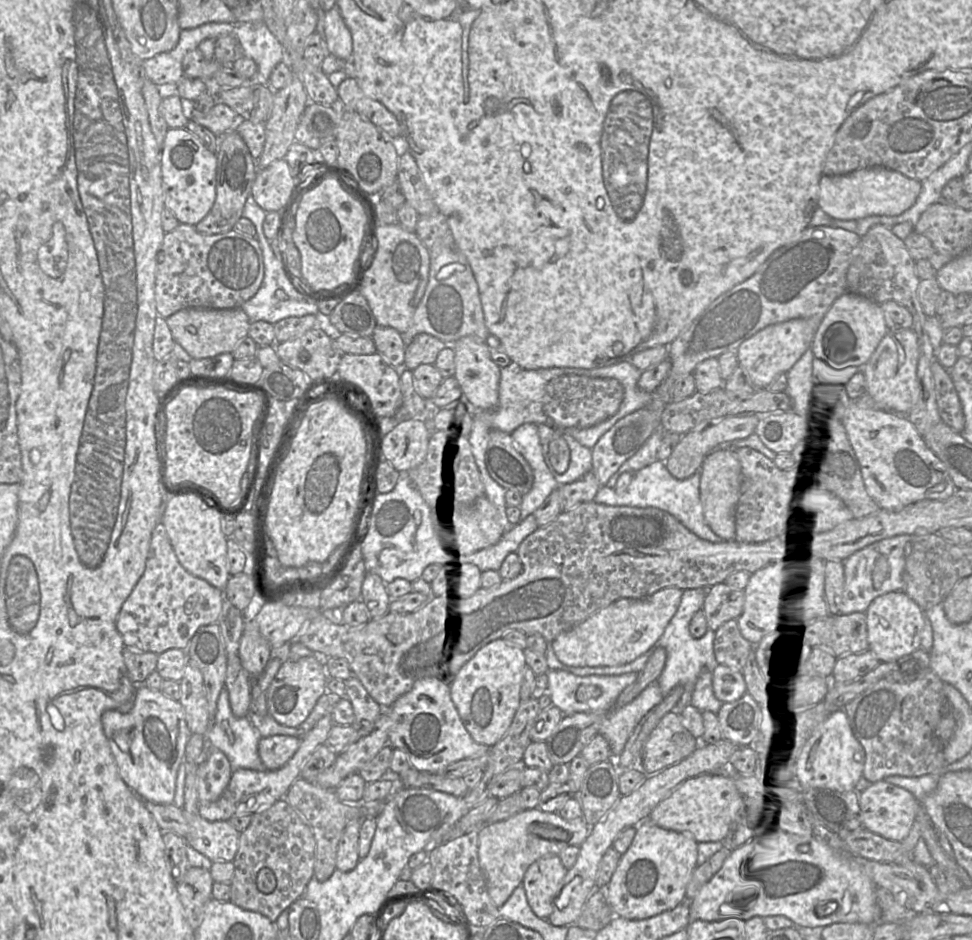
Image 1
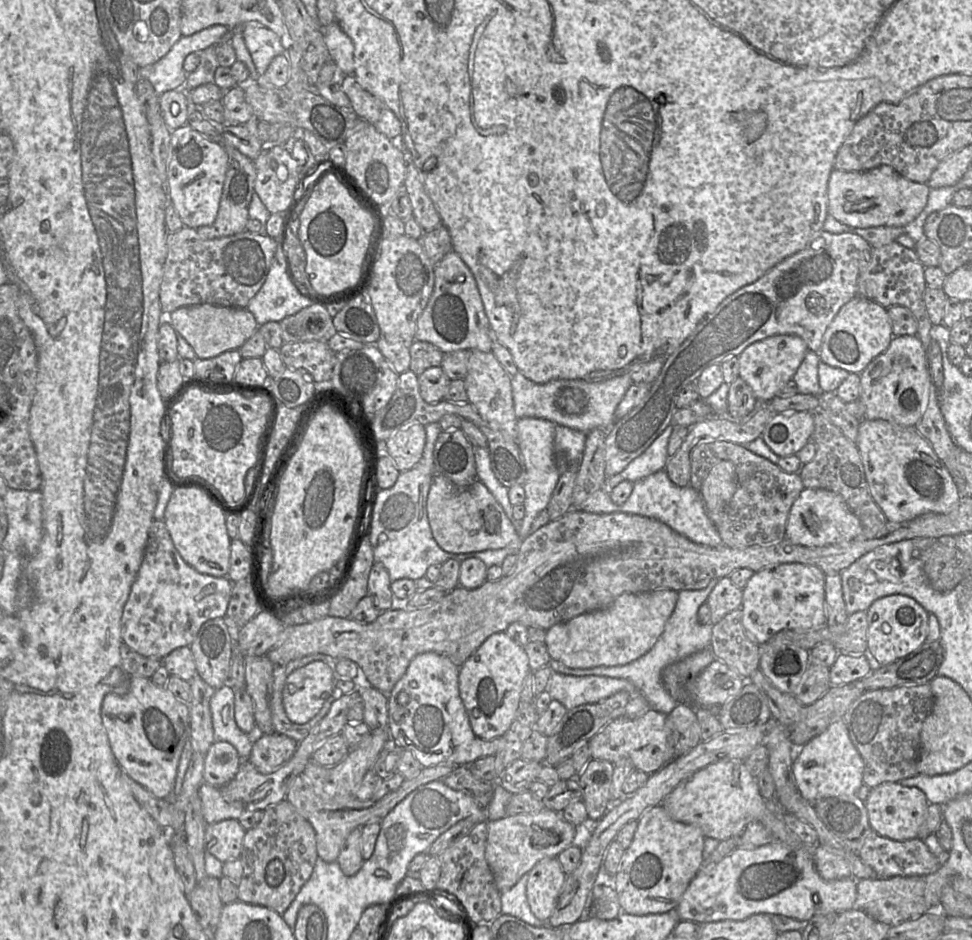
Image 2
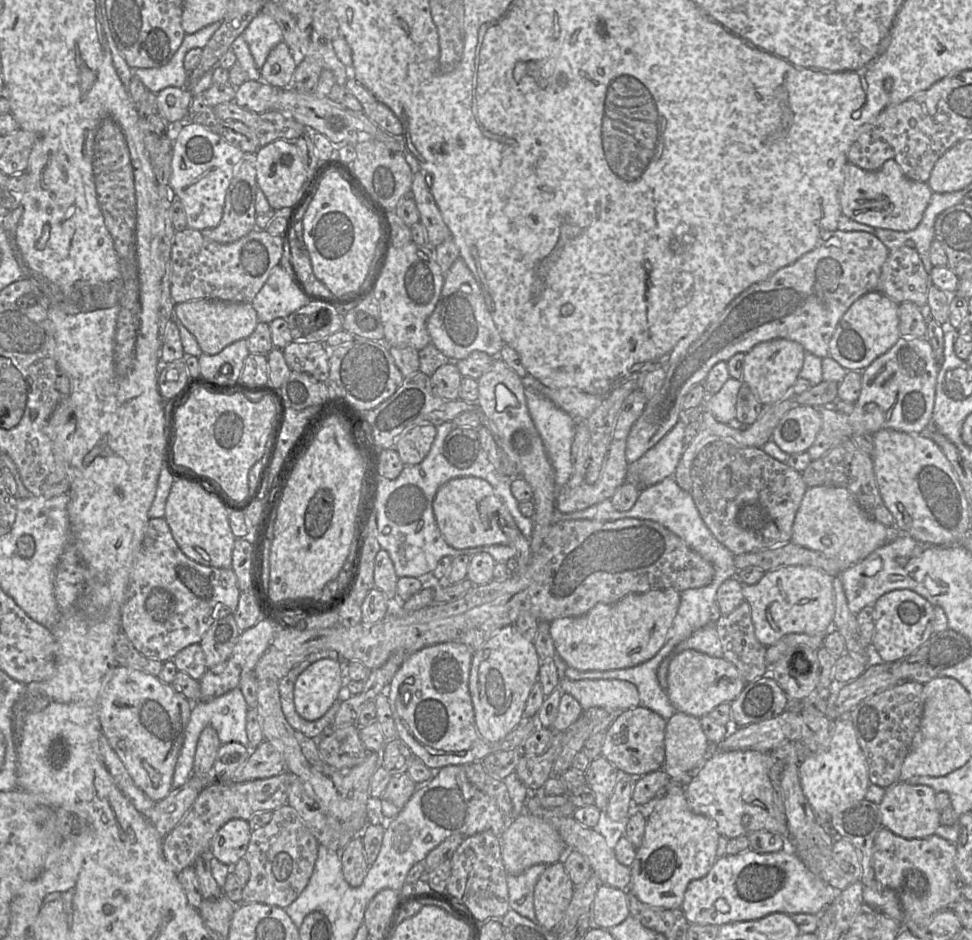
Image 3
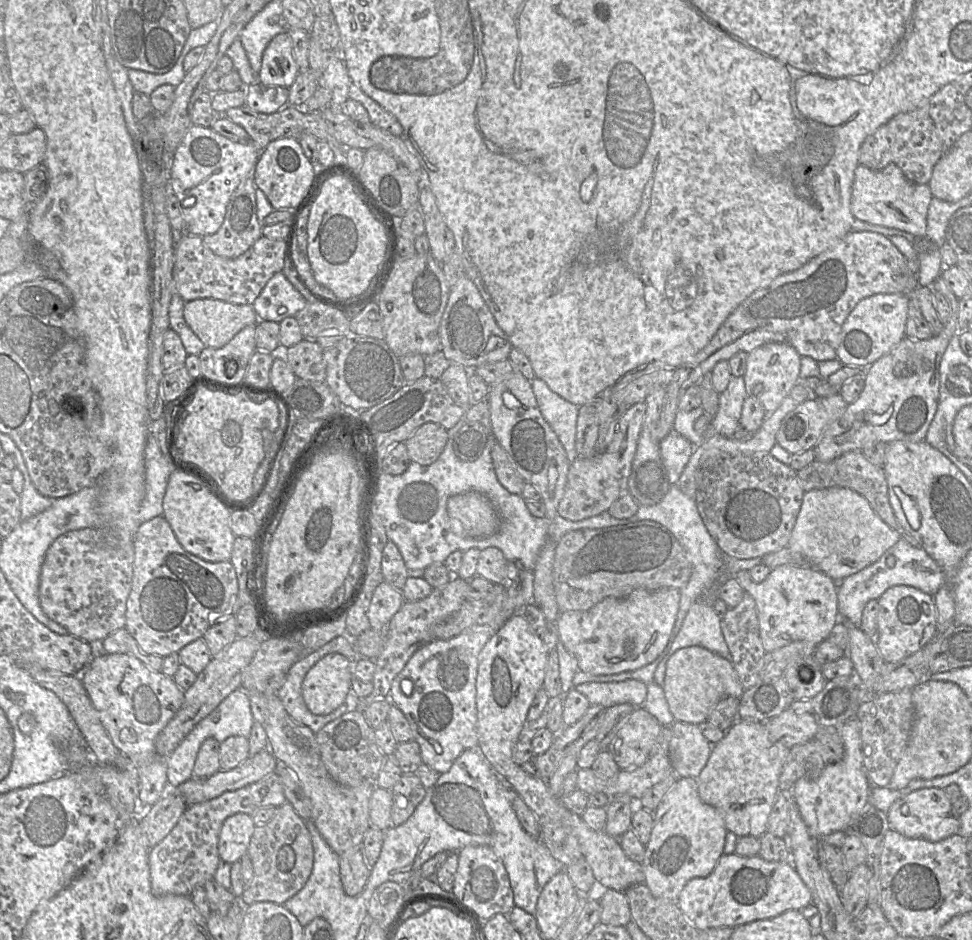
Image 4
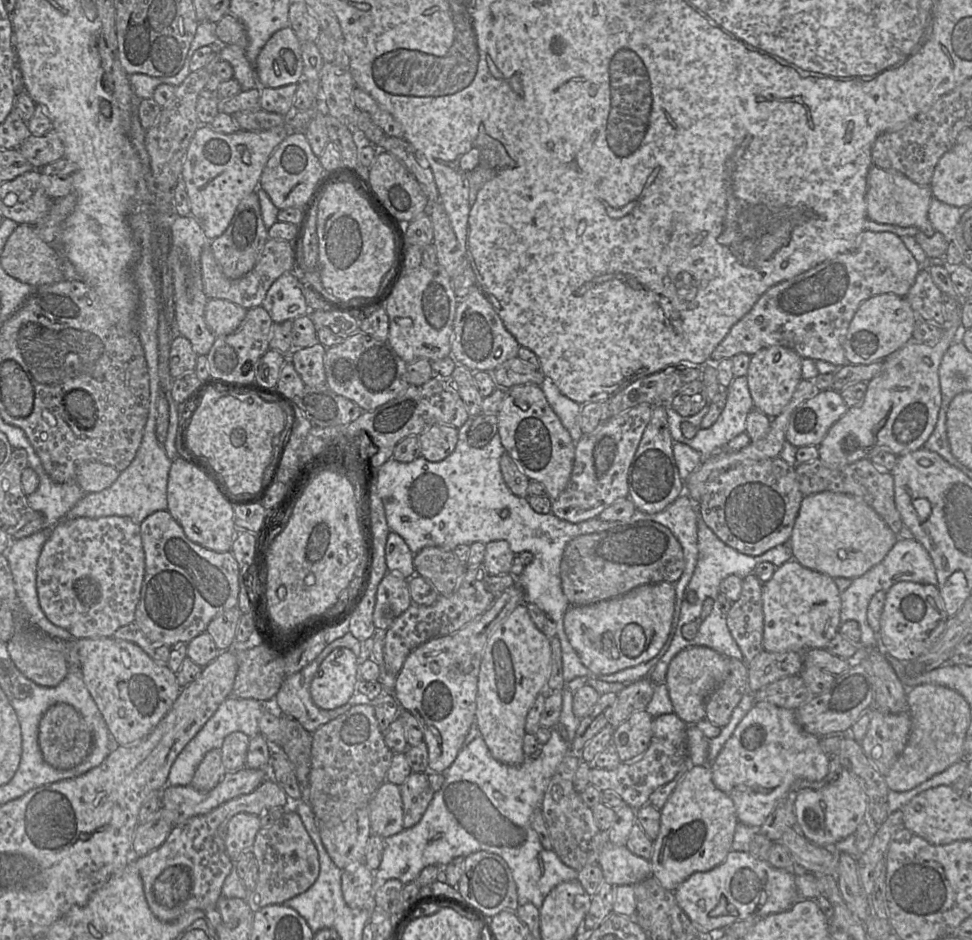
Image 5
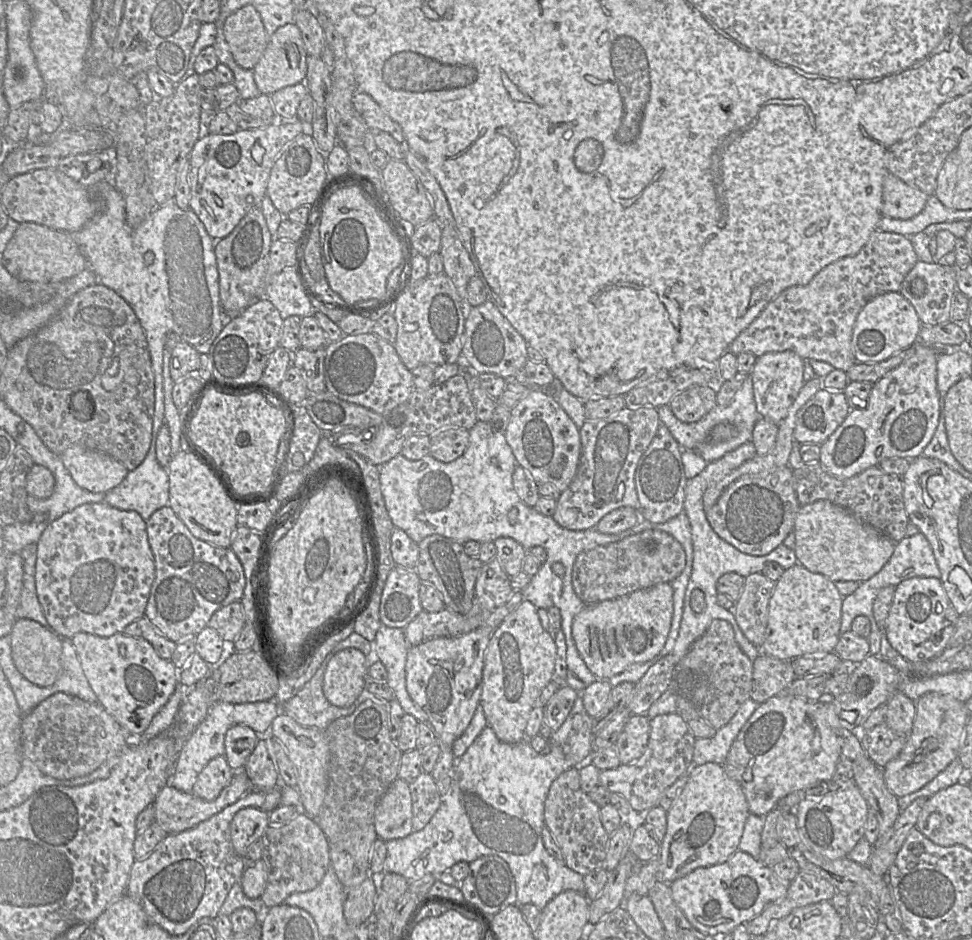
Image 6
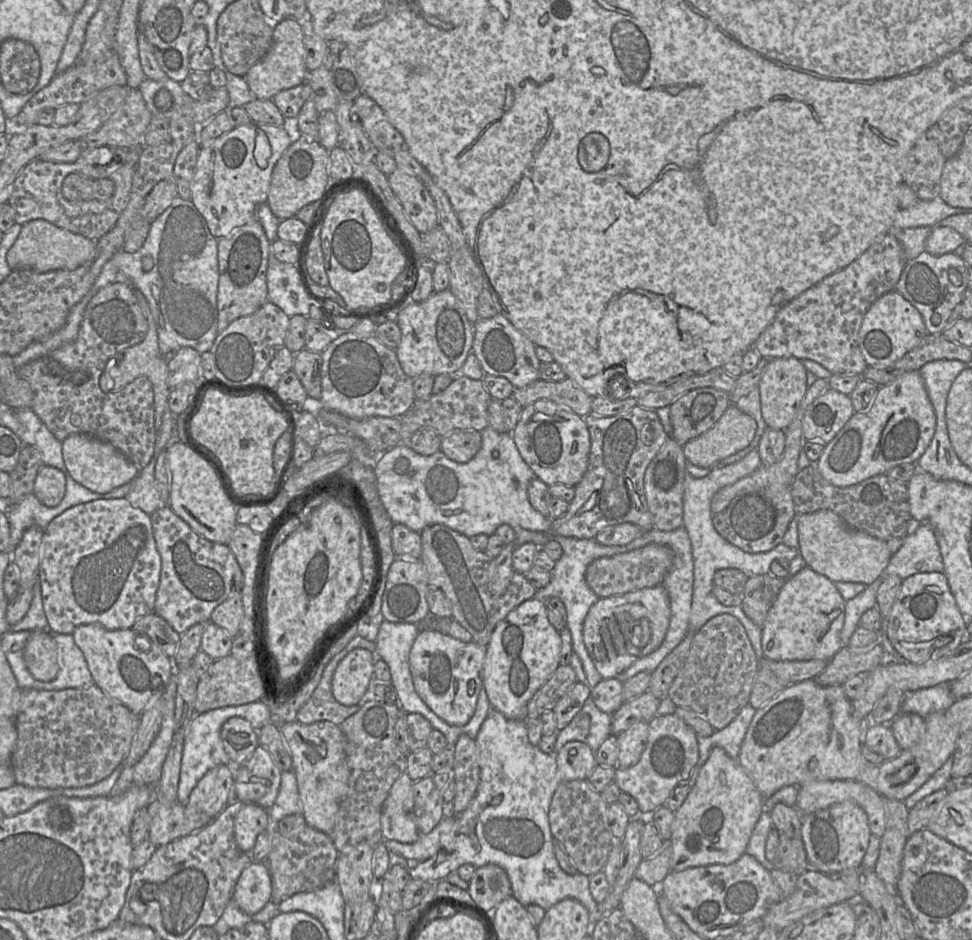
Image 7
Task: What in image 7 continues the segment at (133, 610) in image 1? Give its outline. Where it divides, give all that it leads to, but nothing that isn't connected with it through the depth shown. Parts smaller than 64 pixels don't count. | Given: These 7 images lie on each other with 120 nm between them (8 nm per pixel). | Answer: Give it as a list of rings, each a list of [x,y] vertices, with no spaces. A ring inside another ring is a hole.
[[[163,505],[150,515],[156,548],[161,557],[159,587],[154,612],[165,619],[179,634],[197,623],[208,623],[213,610],[225,600],[241,592],[243,573],[228,544],[209,541],[197,534],[169,505]]]

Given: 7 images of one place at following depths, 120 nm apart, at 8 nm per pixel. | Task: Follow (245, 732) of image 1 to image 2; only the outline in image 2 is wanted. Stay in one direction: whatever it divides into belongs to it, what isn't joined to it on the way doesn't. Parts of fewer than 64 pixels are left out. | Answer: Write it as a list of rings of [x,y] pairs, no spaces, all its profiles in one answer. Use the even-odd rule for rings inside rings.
[[[230,684],[214,690],[210,697],[210,712],[214,742],[228,742],[237,750],[242,760],[247,760],[254,735],[242,732],[234,719],[234,691]]]

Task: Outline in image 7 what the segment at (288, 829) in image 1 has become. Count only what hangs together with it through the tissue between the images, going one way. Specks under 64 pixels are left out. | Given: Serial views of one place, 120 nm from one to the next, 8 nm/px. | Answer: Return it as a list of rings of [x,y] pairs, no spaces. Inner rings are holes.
[[[309,825],[287,833],[275,830],[266,864],[272,880],[272,901],[280,903],[295,893],[312,891],[335,880],[339,852],[330,835]]]

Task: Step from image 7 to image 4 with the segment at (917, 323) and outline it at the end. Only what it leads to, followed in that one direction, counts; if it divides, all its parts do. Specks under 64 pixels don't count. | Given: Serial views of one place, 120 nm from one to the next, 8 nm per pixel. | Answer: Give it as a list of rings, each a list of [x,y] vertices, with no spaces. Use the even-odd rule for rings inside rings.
[[[885,293],[860,300],[842,325],[837,359],[845,366],[868,368],[890,352],[906,336],[908,302],[908,295]]]

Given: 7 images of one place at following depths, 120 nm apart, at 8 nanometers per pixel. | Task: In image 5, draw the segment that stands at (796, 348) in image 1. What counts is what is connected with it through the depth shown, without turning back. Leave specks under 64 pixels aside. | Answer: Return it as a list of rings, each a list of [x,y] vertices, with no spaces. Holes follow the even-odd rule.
[[[783,346],[762,348],[751,356],[747,372],[748,387],[754,408],[768,417],[777,417],[788,404],[802,380],[802,358],[793,349]]]

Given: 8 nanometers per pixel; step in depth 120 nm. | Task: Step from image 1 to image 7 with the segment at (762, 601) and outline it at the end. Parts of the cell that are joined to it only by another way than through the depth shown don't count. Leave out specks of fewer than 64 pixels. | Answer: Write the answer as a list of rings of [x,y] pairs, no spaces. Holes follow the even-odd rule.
[[[809,566],[789,576],[785,579],[762,627],[763,655],[774,661],[829,661],[842,648],[840,633],[845,621],[845,603],[835,583]]]

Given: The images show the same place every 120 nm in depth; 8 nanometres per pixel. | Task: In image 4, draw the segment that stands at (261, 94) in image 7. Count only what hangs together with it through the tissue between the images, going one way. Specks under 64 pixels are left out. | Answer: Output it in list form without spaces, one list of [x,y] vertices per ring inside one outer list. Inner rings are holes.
[[[284,31],[270,41],[263,53],[260,83],[265,86],[290,88],[299,72],[291,37]]]

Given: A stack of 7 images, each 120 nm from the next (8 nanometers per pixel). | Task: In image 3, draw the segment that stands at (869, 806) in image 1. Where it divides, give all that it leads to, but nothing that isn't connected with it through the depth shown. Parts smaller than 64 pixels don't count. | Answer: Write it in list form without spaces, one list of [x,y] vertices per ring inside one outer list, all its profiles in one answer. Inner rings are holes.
[[[896,782],[886,789],[878,805],[883,828],[905,839],[926,838],[935,835],[940,824],[941,812],[936,806],[936,792],[929,786],[912,785],[908,782]]]

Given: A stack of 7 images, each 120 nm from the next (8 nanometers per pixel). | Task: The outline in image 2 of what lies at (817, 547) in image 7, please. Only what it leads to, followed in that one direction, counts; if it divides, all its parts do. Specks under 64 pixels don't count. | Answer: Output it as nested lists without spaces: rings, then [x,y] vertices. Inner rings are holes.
[[[804,488],[790,509],[785,537],[796,545],[822,547],[850,541],[863,529],[842,496],[827,489]]]

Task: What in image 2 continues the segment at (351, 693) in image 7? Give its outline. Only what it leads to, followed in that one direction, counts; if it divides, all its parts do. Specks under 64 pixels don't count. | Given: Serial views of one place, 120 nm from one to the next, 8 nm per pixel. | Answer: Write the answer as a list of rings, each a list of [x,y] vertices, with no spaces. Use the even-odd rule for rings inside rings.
[[[313,661],[294,670],[287,677],[283,689],[287,717],[296,724],[310,721],[332,696],[335,682],[335,672],[322,661]]]

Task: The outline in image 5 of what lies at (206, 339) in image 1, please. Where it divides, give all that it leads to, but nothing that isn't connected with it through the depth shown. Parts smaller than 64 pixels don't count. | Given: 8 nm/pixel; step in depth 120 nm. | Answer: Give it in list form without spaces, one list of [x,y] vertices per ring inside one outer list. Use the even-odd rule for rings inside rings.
[[[209,298],[205,320],[216,337],[233,333],[243,322],[247,309],[225,299]]]

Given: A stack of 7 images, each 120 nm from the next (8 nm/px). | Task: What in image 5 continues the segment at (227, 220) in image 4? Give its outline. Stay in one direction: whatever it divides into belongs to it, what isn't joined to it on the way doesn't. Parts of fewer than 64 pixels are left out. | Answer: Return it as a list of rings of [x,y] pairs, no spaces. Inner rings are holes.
[[[254,191],[239,203],[225,232],[216,239],[209,240],[209,244],[223,274],[229,279],[238,279],[254,268],[269,238],[261,214],[259,198]]]

